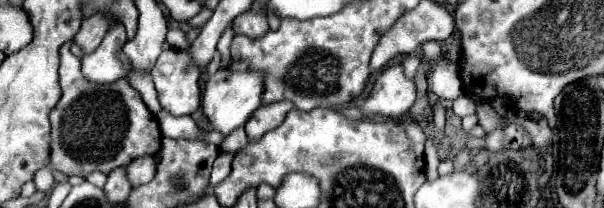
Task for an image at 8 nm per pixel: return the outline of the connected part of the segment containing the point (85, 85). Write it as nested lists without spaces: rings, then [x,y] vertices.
[[[68,40],[60,48],[60,86],[62,86],[62,98],[56,104],[56,108],[50,114],[52,122],[52,158],[50,164],[54,170],[66,174],[66,176],[88,176],[94,170],[100,170],[104,174],[110,174],[114,168],[126,166],[136,158],[142,156],[154,156],[160,152],[162,134],[156,116],[146,108],[140,94],[128,84],[126,78],[120,78],[112,84],[96,84],[82,76],[80,72],[80,58],[76,58],[70,52],[70,46],[74,40]]]

